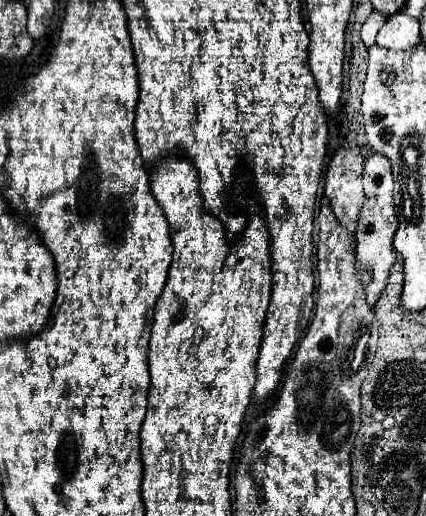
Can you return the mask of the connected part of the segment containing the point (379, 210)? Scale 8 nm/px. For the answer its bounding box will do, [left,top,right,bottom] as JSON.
[356,153,398,305]

